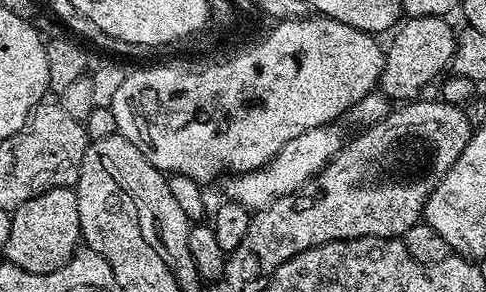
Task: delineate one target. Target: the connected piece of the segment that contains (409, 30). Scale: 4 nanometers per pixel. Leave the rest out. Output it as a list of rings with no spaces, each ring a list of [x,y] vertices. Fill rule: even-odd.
[[[445,17],[406,18],[392,32],[393,40],[387,43],[385,68],[379,84],[382,95],[386,95],[390,101],[416,100],[424,92],[421,90],[433,78],[436,80],[444,67],[448,68],[452,64],[453,55],[457,52],[458,36],[455,31],[453,35],[453,27],[449,22],[450,20]]]

